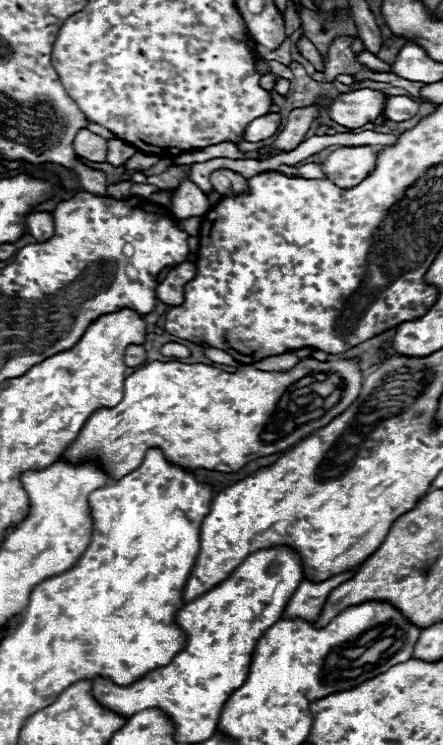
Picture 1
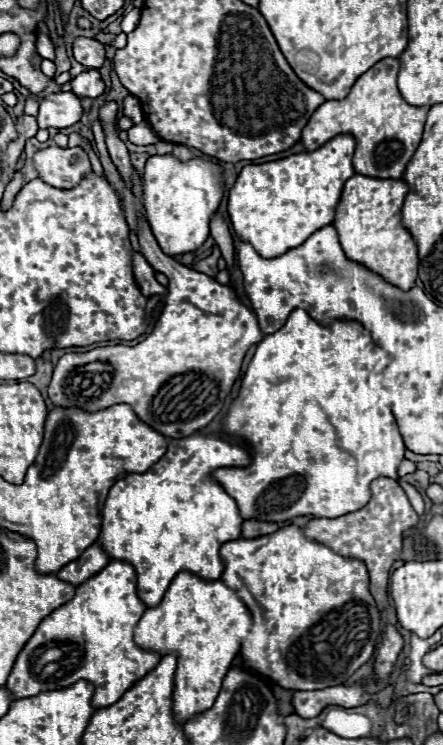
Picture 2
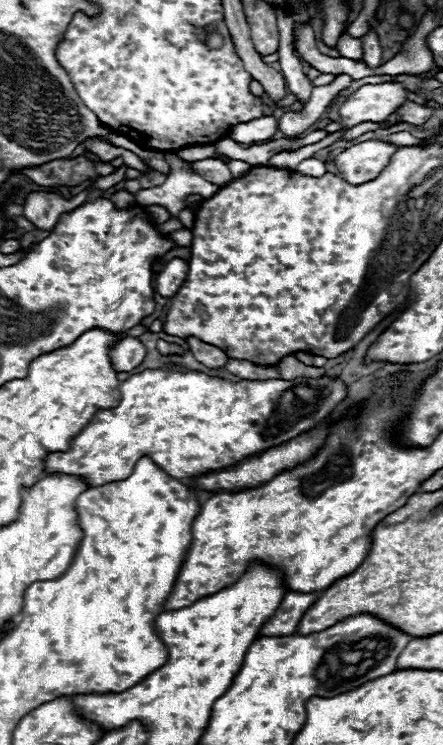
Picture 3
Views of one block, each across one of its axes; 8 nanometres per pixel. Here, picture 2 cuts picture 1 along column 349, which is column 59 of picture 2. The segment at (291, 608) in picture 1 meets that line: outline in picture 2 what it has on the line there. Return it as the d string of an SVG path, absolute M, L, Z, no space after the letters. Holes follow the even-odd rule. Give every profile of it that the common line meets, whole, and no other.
M92 544L80 558L66 564L56 576L64 582L70 582L70 584L78 586L78 584L86 582L90 576L98 574L108 562L110 562L108 554L98 544Z

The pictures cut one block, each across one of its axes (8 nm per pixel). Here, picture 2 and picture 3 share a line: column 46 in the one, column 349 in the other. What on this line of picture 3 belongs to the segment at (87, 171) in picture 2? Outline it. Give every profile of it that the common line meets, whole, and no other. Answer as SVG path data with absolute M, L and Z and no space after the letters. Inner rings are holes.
M380 140L354 144L334 158L336 174L348 184L364 184L374 180L386 168L392 152L396 152L396 146Z

